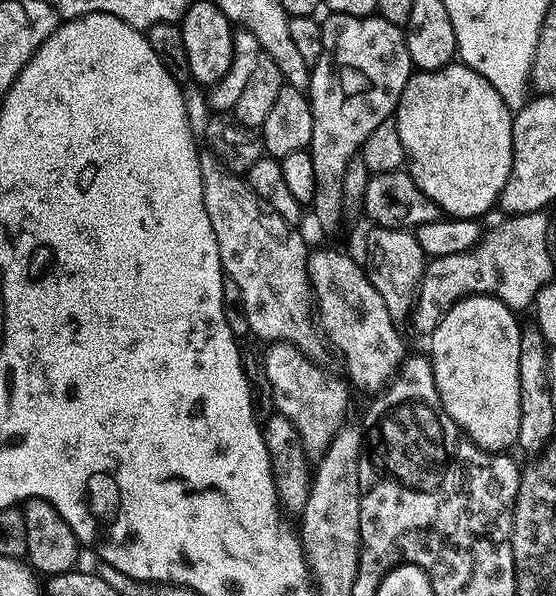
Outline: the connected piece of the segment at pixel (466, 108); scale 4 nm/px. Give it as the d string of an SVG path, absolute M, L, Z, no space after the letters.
M458 60L440 70L412 73L405 84L405 92L401 92L393 117L397 132L401 132L401 144L407 150L411 179L444 215L478 219L479 214L498 203L501 188L505 188L505 180L509 180L513 160L513 111L485 76Z

